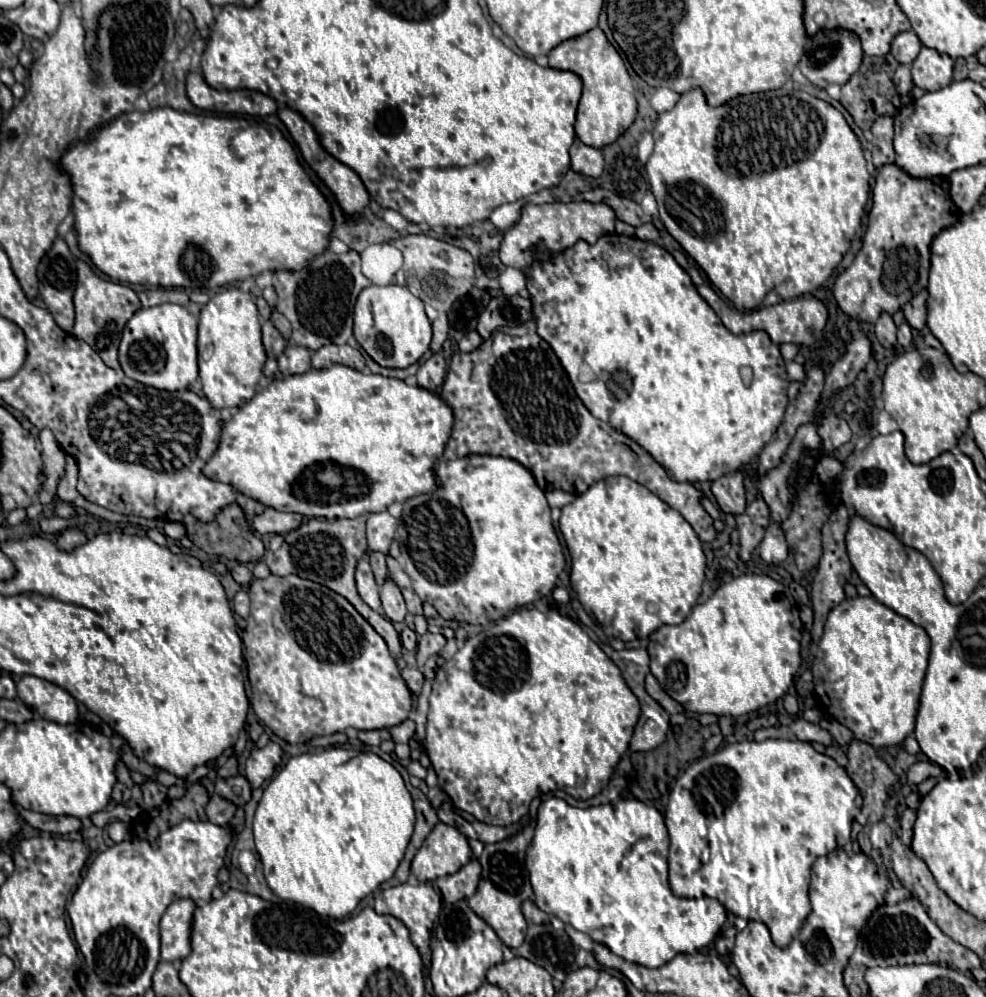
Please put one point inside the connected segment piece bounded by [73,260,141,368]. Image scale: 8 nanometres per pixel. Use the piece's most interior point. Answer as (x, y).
(102, 307)

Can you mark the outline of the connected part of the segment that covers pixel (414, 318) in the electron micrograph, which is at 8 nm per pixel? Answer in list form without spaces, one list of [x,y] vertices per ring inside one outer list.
[[[367,286],[355,304],[355,338],[361,348],[385,368],[407,368],[415,364],[429,348],[431,322],[423,310],[423,302],[405,286]]]

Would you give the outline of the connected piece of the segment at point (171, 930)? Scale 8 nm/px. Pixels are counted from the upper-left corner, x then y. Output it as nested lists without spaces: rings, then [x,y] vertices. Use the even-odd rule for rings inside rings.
[[[185,898],[173,902],[161,918],[161,960],[175,962],[183,960],[191,952],[191,920],[195,902]]]

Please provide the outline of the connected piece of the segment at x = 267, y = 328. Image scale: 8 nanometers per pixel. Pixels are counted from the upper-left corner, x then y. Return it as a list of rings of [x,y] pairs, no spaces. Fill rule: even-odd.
[[[271,320],[263,322],[263,346],[267,350],[269,358],[279,358],[281,350],[285,350],[287,340],[281,336],[281,332],[271,324]]]

